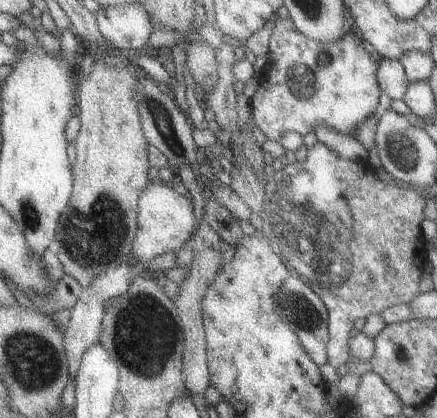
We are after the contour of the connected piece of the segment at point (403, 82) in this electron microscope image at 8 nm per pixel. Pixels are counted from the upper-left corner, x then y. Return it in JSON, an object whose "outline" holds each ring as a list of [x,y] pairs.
{"outline":[[[378,59],[376,76],[380,90],[388,98],[394,100],[401,99],[404,96],[409,80],[400,59]]]}

